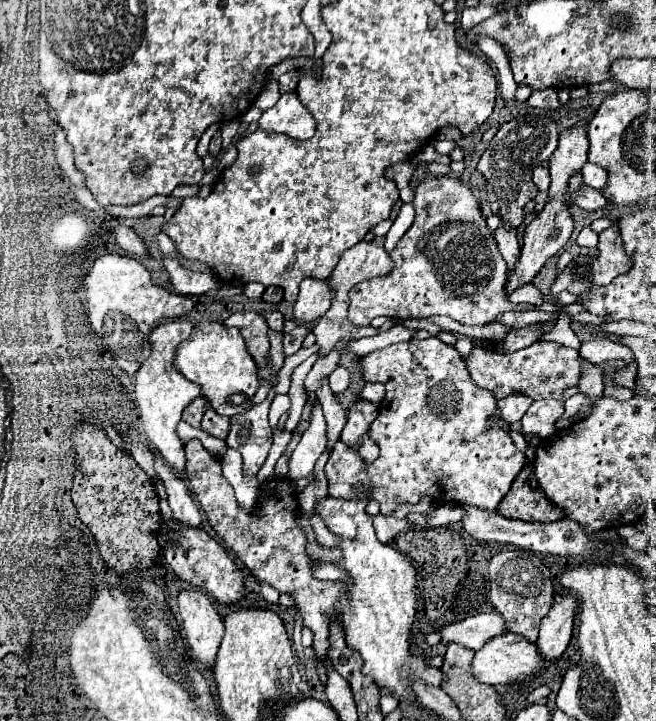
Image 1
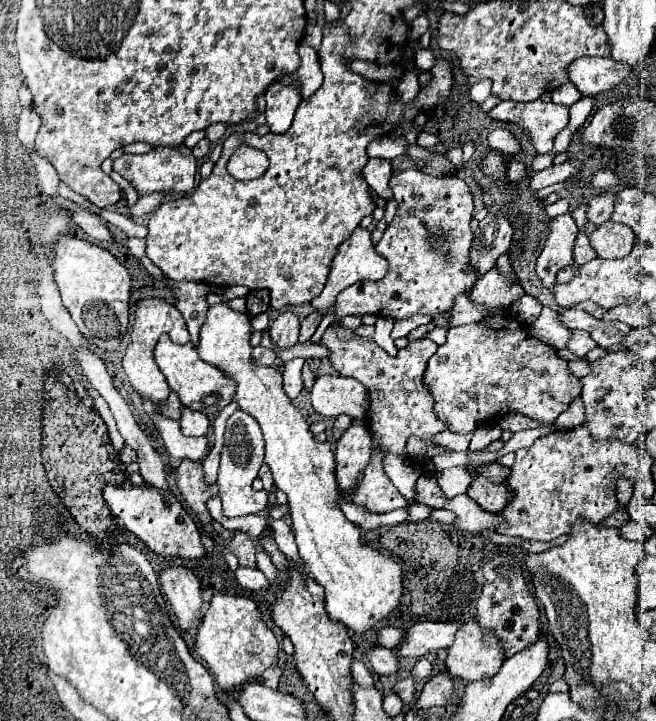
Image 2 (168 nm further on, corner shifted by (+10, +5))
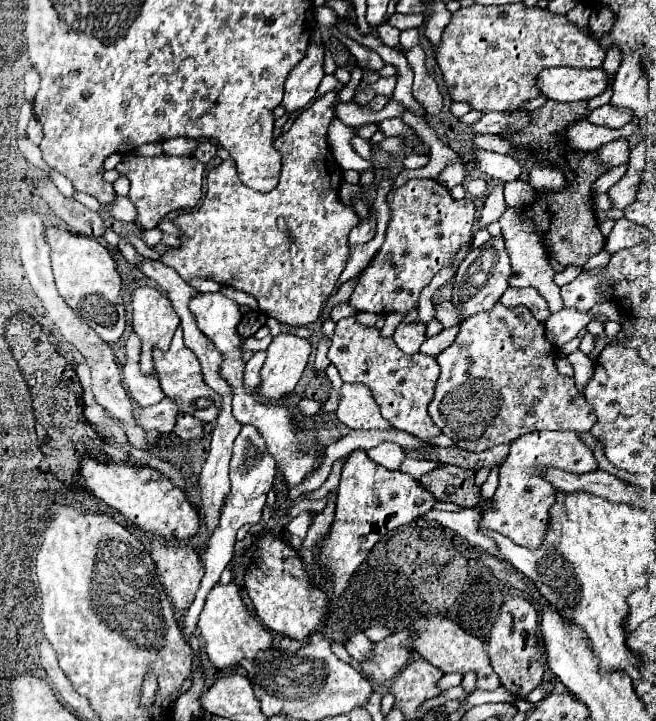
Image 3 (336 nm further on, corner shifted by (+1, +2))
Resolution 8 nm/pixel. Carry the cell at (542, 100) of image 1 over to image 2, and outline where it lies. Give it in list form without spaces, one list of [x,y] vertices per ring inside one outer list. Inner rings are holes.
[[[500,101],[490,113],[492,119],[512,121],[530,133],[538,153],[552,153],[554,137],[568,125],[568,107],[536,101]]]

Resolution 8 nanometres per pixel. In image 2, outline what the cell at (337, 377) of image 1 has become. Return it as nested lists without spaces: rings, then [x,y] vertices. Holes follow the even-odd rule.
[[[318,377],[310,391],[310,399],[312,407],[326,417],[338,417],[340,413],[346,413],[352,419],[364,419],[368,411],[366,387],[362,385],[360,393],[360,383],[350,377]]]

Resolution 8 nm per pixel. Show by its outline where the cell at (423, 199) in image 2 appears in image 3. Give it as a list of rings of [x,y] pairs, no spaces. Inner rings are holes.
[[[407,180],[401,188],[389,192],[387,206],[391,210],[391,220],[385,230],[385,242],[379,248],[373,262],[359,274],[359,282],[353,290],[349,304],[359,312],[377,312],[377,314],[397,312],[405,316],[409,310],[417,306],[419,294],[431,282],[431,278],[441,268],[445,268],[455,258],[455,254],[471,240],[475,206],[469,200],[453,200],[449,196],[449,190],[441,186],[437,180]]]

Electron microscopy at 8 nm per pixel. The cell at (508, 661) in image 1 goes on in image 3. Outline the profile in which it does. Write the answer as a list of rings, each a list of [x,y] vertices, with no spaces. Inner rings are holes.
[[[421,616],[415,622],[411,622],[411,630],[415,632],[415,636],[411,640],[413,650],[421,658],[425,658],[429,664],[433,664],[435,668],[443,670],[445,674],[447,672],[467,674],[473,670],[473,672],[477,672],[477,688],[479,690],[495,690],[501,686],[497,674],[493,672],[493,668],[489,664],[485,644],[479,638],[463,632],[453,620],[449,620],[445,616]]]

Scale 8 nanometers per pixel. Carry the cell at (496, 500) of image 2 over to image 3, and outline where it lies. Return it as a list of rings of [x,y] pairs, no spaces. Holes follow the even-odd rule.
[[[439,466],[417,478],[417,482],[439,502],[453,502],[463,508],[473,508],[481,504],[481,508],[487,510],[491,500],[481,498],[479,488],[473,484],[473,480],[473,470],[463,470],[457,466]]]

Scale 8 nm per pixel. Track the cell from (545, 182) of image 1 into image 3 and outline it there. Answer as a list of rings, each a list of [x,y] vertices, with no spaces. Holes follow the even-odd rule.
[[[477,150],[475,152],[477,168],[479,172],[489,178],[489,180],[501,180],[501,182],[511,182],[517,180],[521,174],[519,162],[515,162],[507,154],[497,154],[497,152],[487,152],[487,150]]]

